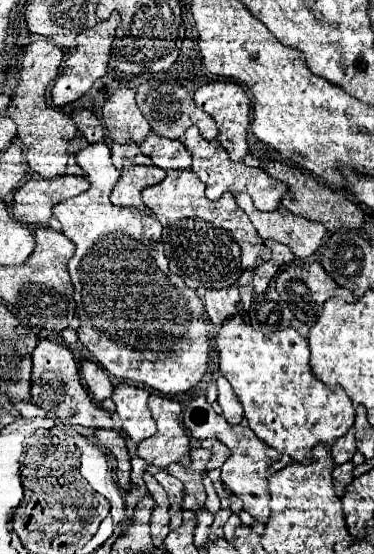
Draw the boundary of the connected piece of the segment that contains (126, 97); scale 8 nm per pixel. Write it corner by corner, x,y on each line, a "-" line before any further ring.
122,87
102,107
106,137
116,143
142,143
150,125
134,101
134,89

